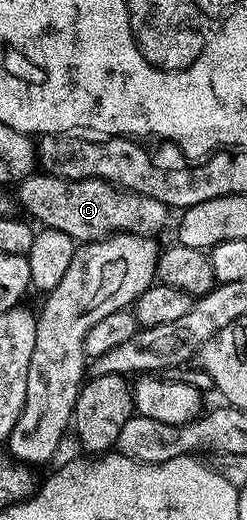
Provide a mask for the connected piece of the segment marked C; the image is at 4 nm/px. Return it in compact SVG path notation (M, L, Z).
M37 171L17 185L17 199L40 222L40 226L65 231L76 243L98 241L113 233L135 233L139 237L158 234L167 225L169 208L157 199L143 197L127 189L120 189L107 181L93 178L68 181L46 171Z

